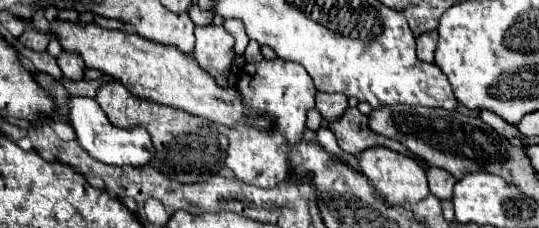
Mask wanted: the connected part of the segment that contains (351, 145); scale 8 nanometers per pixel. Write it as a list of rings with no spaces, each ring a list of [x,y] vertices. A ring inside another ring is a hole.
[[[348,107],[342,117],[330,123],[330,129],[336,135],[340,149],[350,155],[358,155],[360,151],[368,147],[378,147],[378,145],[400,151],[400,153],[408,153],[404,145],[400,145],[398,141],[376,135],[372,129],[368,129],[368,117],[362,115],[358,107]]]

